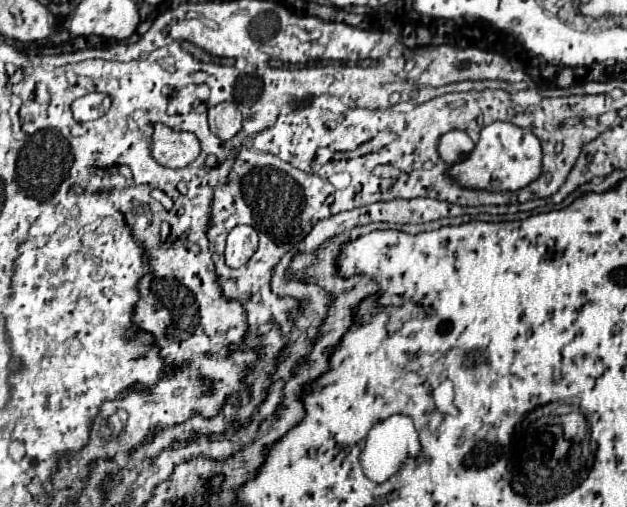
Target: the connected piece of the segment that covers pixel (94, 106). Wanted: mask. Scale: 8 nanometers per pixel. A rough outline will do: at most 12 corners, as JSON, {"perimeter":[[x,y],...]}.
{"perimeter":[[107,94],[77,98],[71,112],[77,122],[103,116],[111,100]]}

